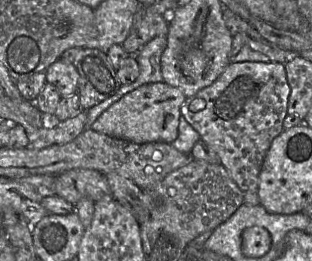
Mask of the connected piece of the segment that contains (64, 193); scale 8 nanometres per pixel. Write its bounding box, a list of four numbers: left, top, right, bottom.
[54,169,110,205]

